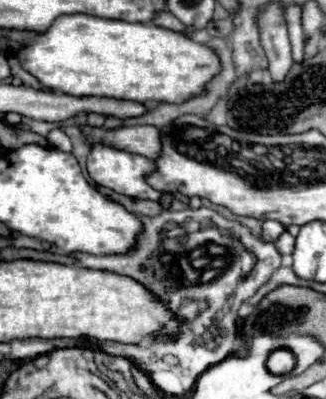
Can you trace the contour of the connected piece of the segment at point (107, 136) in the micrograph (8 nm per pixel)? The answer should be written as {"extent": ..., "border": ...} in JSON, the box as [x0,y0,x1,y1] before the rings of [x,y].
{"extent":[83,126,163,160],"border":[[[83,126],[83,134],[91,144],[107,142],[115,148],[121,148],[121,150],[127,150],[133,154],[141,154],[151,160],[159,158],[163,152],[161,132],[155,126],[127,126],[127,128],[115,128],[115,130]]]}

